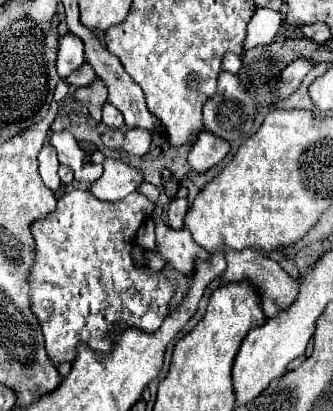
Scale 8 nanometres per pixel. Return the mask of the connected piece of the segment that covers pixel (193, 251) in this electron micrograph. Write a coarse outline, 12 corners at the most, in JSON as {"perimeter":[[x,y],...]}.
{"perimeter":[[155,220],[157,252],[191,276],[197,260],[211,254],[189,230],[171,230]]}

